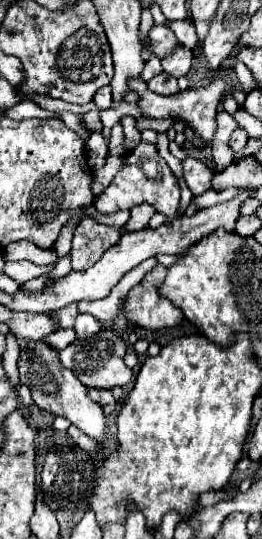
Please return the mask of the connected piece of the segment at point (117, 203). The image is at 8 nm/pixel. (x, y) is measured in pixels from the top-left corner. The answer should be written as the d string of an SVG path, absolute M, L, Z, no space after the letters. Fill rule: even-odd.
M141 141L129 155L123 165L123 169L115 175L115 179L109 183L109 187L97 197L97 209L101 213L115 213L119 209L131 209L139 203L151 203L159 213L165 213L171 221L177 217L179 207L179 183L175 175L171 173L165 159L159 155L157 147L153 143Z

